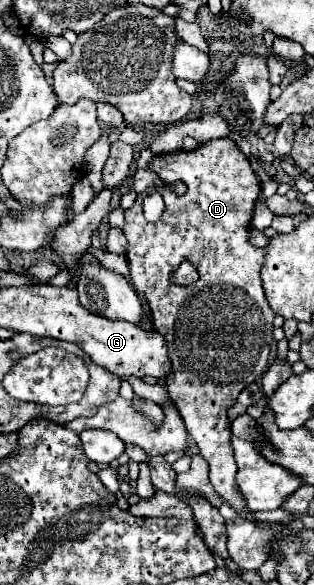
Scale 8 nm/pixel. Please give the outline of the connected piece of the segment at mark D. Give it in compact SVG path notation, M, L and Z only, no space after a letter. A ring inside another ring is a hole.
M214 139L202 143L198 149L186 153L168 153L158 155L150 169L158 173L162 185L152 189L164 199L164 213L156 223L148 223L142 213L142 201L146 193L138 195L136 203L126 209L124 233L128 239L126 259L132 271L132 285L136 293L142 293L152 317L152 329L166 339L168 357L172 363L172 373L166 377L166 389L170 399L174 401L178 413L182 415L190 437L196 441L200 455L210 465L210 483L222 495L226 503L230 503L238 511L248 511L246 503L242 503L242 495L238 495L238 487L234 487L236 463L230 447L230 425L228 425L228 409L236 403L236 397L244 387L254 383L268 365L270 345L272 345L272 321L274 311L266 303L262 291L262 249L248 243L248 225L254 209L254 201L260 195L260 185L248 157L240 153L234 141L230 139ZM172 183L184 183L186 193L176 195L172 191ZM182 261L188 261L198 271L198 281L190 285L172 283L172 273L180 267Z

